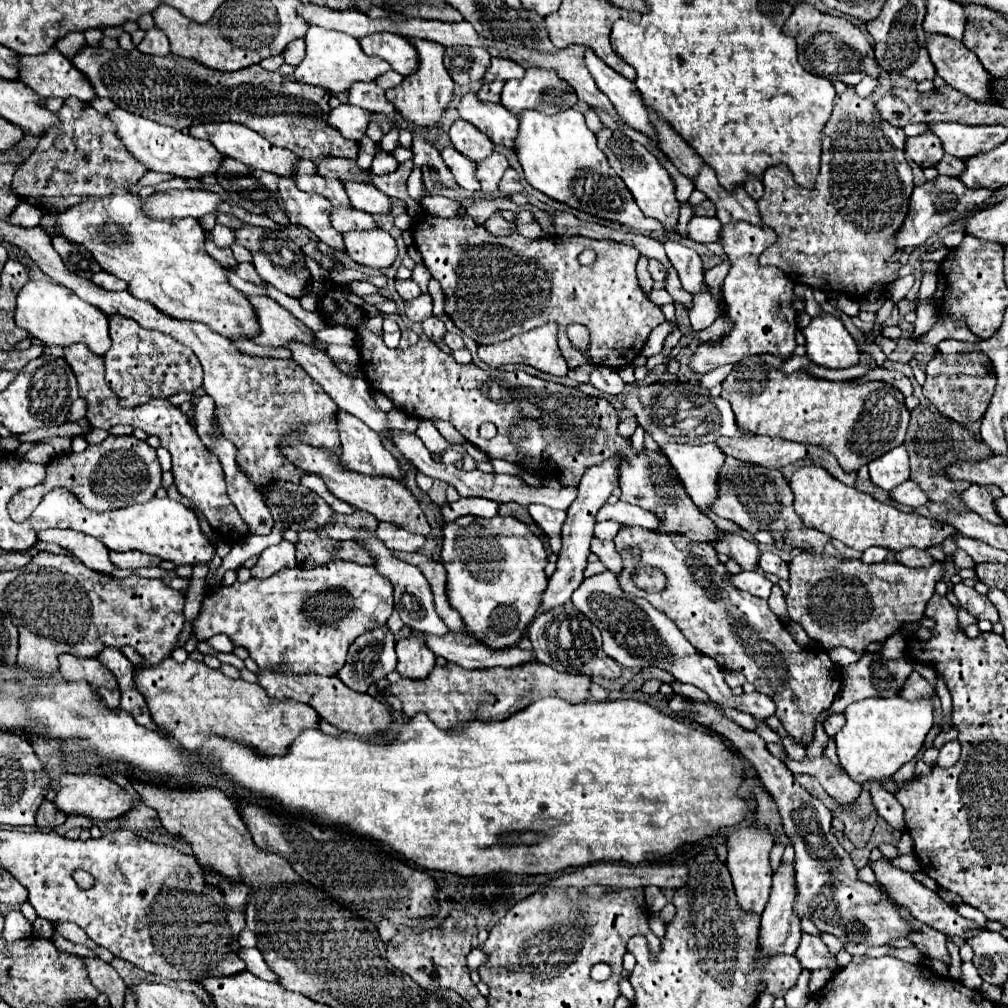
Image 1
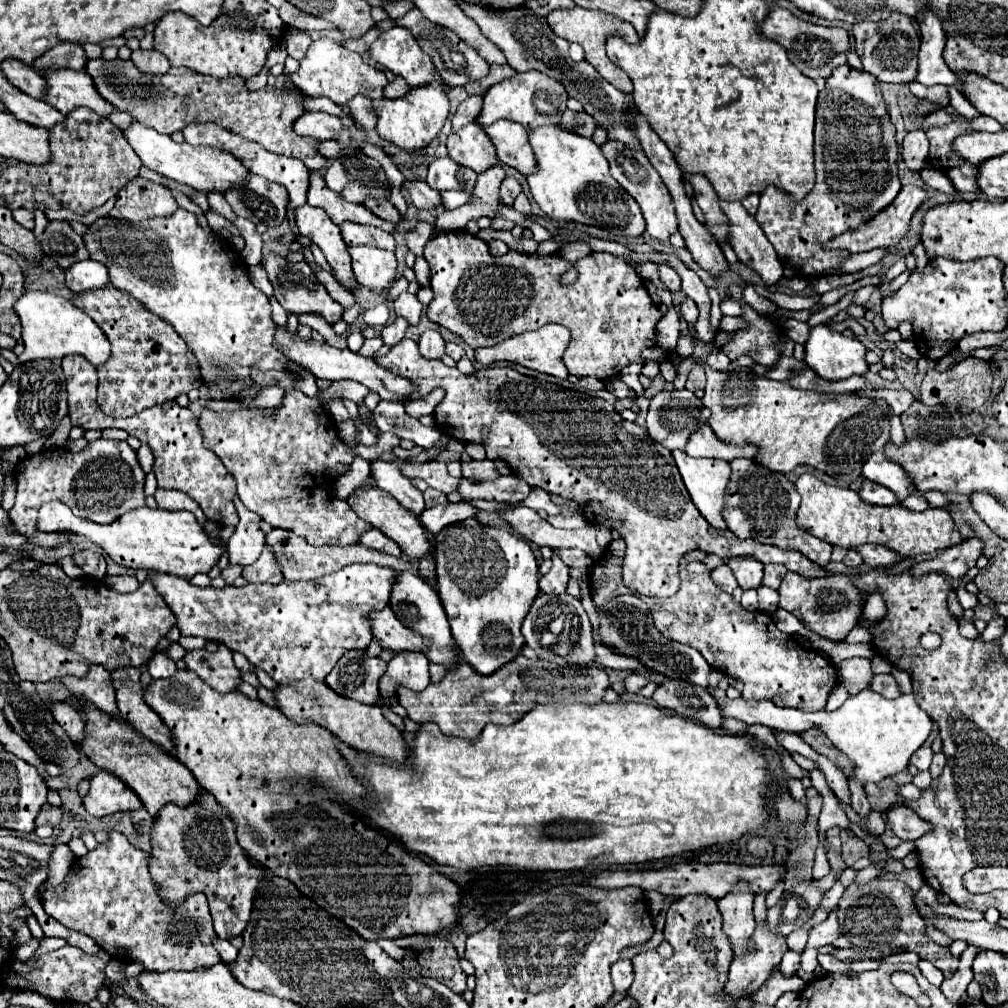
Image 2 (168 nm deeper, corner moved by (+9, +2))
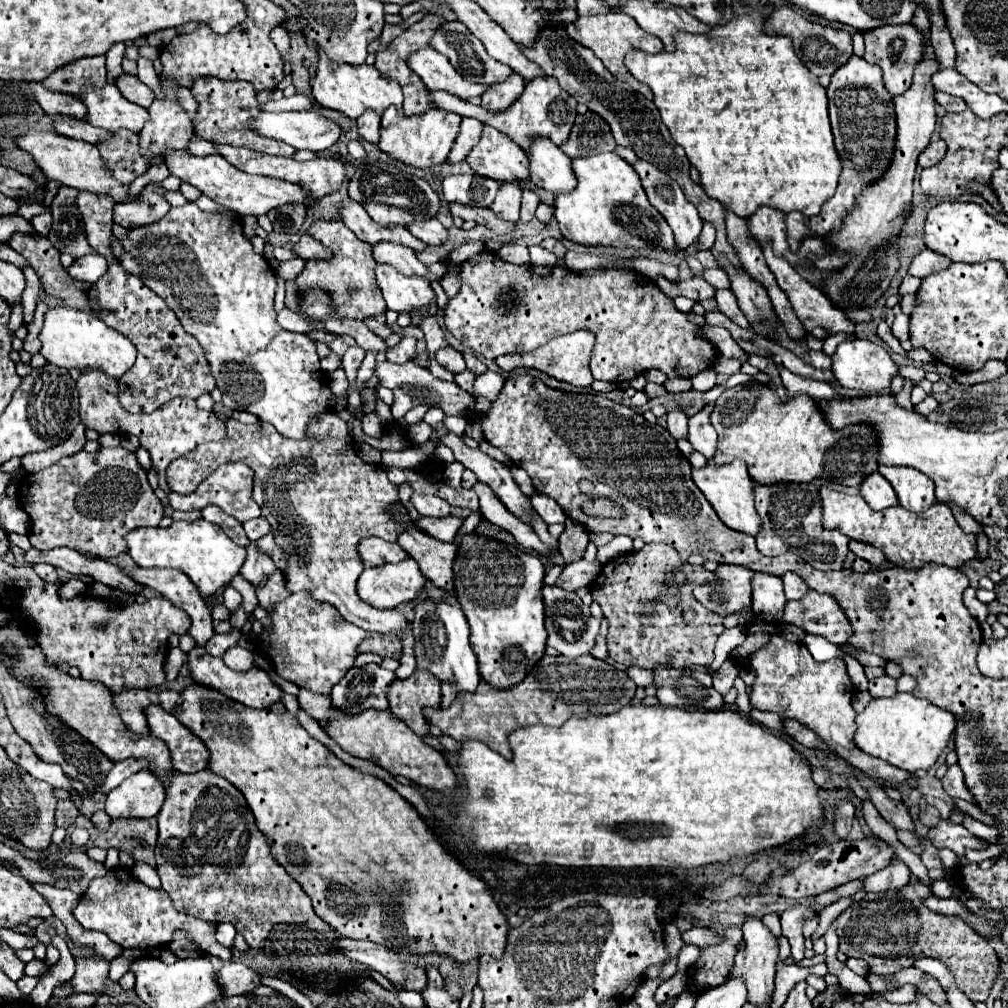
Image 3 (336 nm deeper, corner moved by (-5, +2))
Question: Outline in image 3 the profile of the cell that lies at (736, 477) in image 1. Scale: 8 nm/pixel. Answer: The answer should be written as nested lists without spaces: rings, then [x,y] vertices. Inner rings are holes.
[[[780,482],[780,484],[758,484],[754,486],[754,502],[758,516],[762,518],[760,532],[756,534],[758,550],[766,556],[778,556],[782,552],[794,552],[810,562],[818,570],[840,570],[846,558],[848,540],[844,534],[824,532],[820,524],[820,498],[818,486],[814,484],[796,484],[796,482]]]

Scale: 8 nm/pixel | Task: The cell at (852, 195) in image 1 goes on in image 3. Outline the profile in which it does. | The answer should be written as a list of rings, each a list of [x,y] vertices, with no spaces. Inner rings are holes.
[[[850,56],[850,62],[832,74],[828,86],[828,108],[836,152],[842,162],[842,174],[838,180],[836,194],[824,202],[818,216],[806,222],[804,214],[788,212],[786,214],[786,234],[790,252],[796,252],[802,240],[810,234],[828,236],[842,228],[844,218],[854,210],[856,198],[872,186],[880,176],[884,176],[890,168],[894,146],[896,146],[896,112],[894,112],[894,96],[886,90],[882,80],[882,70],[876,64],[866,62],[860,56]]]

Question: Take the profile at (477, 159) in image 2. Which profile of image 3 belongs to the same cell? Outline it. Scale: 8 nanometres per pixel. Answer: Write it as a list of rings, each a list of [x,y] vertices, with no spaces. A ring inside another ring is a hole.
[[[484,126],[482,138],[468,152],[466,162],[476,174],[494,178],[498,182],[528,178],[526,152],[514,144],[514,140],[492,126]]]

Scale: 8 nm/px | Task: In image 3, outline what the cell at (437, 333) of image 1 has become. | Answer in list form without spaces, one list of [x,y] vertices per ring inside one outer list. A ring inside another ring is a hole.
[[[452,346],[440,348],[440,350],[436,352],[436,360],[438,360],[440,366],[444,366],[446,370],[450,370],[452,374],[458,374],[458,372],[466,370],[466,364],[464,364],[462,354],[460,354],[456,348],[452,348]]]

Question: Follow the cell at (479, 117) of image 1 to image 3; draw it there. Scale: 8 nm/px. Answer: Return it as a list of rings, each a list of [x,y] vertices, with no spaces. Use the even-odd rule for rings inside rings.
[[[532,138],[528,154],[530,180],[554,194],[574,190],[574,172],[570,170],[570,158],[554,146],[550,138]]]

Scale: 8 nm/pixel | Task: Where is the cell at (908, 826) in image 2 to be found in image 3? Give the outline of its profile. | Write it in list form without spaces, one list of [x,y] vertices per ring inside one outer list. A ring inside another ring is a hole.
[[[938,820],[936,826],[928,828],[928,840],[936,848],[950,848],[956,854],[964,854],[964,848],[982,848],[982,840],[972,836],[962,824],[954,824],[948,820]]]

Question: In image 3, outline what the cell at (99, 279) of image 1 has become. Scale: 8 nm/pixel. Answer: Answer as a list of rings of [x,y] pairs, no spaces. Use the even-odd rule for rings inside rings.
[[[90,254],[90,258],[78,258],[70,268],[68,274],[80,282],[94,284],[100,276],[108,272],[108,260],[100,254]]]

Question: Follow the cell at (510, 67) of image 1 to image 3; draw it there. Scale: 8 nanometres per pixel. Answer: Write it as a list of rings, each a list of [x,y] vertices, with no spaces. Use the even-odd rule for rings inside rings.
[[[512,72],[504,82],[496,82],[488,86],[488,90],[482,94],[482,106],[490,112],[504,110],[510,102],[514,102],[514,98],[518,98],[518,94],[522,94],[524,84],[526,84],[524,78]]]

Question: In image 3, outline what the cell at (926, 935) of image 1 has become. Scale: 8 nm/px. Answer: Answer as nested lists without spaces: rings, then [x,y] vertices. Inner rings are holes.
[[[922,882],[906,884],[900,890],[870,892],[864,900],[854,902],[838,916],[840,950],[846,956],[864,958],[874,974],[894,974],[900,968],[912,966],[916,958],[940,958],[954,974],[958,988],[972,1000],[984,1002],[988,998],[992,980],[998,972],[998,956],[988,940],[978,936],[958,916],[940,916],[924,906],[930,888]]]

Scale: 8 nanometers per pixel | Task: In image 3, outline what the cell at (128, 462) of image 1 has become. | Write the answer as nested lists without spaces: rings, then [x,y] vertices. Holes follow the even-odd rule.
[[[100,448],[96,452],[76,452],[62,458],[54,466],[48,466],[36,474],[26,474],[18,484],[18,502],[30,516],[30,542],[38,550],[48,548],[72,548],[78,552],[88,552],[96,558],[118,556],[126,550],[124,534],[138,526],[158,526],[164,516],[164,506],[154,496],[152,486],[148,484],[146,470],[140,466],[134,452],[118,448]]]

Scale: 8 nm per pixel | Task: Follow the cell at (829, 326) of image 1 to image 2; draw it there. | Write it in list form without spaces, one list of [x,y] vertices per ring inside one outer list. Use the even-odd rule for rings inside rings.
[[[818,324],[810,330],[810,338],[804,344],[806,348],[806,364],[822,378],[826,380],[844,380],[850,376],[864,376],[868,372],[868,362],[866,362],[866,346],[858,338],[848,338],[844,334],[832,332],[828,326]]]

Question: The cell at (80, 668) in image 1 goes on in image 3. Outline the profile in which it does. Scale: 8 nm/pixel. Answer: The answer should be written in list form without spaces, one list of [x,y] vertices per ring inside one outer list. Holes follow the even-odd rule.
[[[124,688],[120,694],[112,694],[112,698],[122,720],[130,724],[132,730],[136,730],[136,734],[146,734],[148,724],[144,708],[148,704],[158,702],[158,692],[150,688]]]

